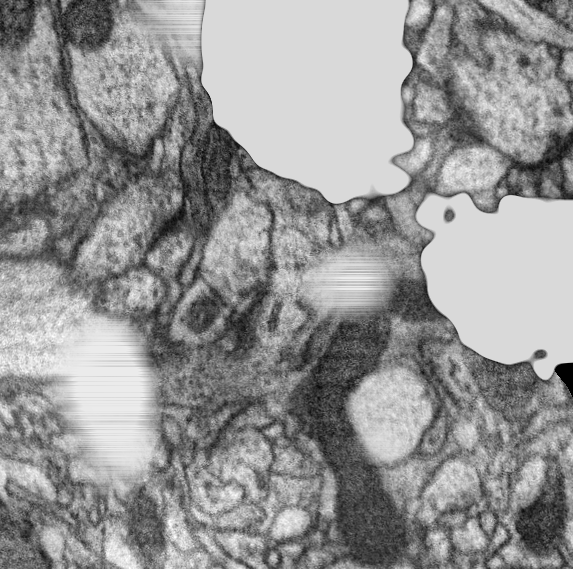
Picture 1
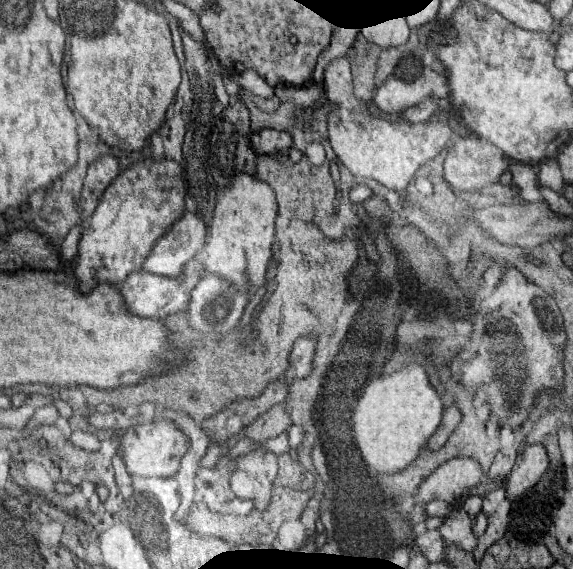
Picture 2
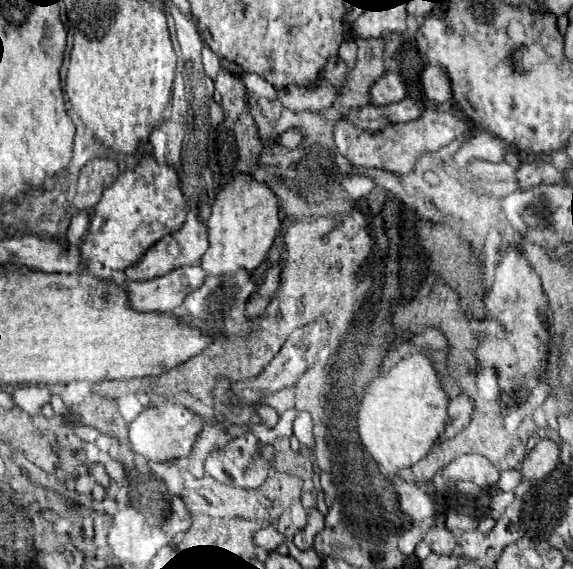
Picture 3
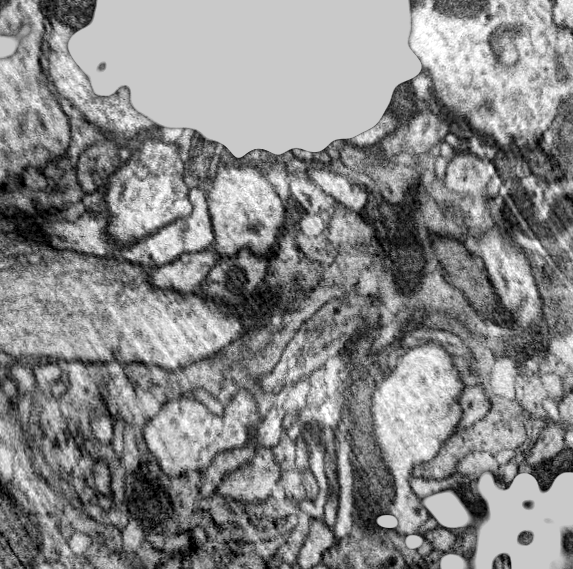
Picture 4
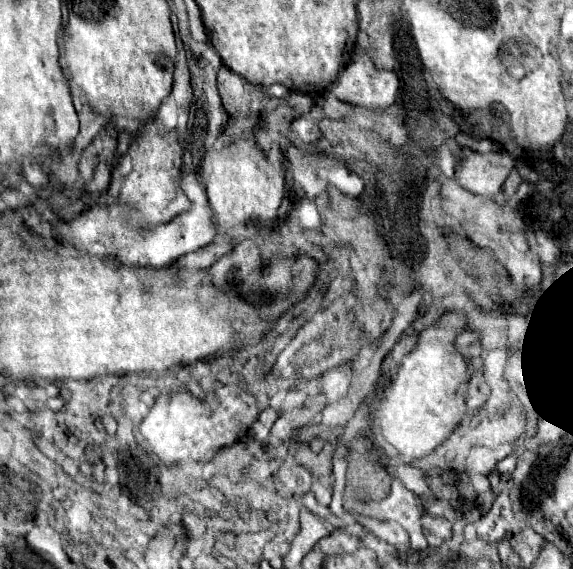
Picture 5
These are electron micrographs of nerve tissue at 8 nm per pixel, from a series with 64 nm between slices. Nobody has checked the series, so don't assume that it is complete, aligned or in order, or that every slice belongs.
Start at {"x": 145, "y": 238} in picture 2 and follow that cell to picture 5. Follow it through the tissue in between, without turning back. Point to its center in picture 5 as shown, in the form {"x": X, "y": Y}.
{"x": 148, "y": 178}

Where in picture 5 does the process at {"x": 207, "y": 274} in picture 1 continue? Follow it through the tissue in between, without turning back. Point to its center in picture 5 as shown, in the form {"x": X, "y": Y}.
{"x": 244, "y": 188}

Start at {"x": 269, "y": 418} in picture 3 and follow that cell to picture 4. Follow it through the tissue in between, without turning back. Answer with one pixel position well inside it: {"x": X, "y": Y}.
{"x": 270, "y": 433}

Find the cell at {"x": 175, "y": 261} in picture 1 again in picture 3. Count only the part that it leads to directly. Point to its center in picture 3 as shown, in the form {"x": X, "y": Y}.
{"x": 183, "y": 248}

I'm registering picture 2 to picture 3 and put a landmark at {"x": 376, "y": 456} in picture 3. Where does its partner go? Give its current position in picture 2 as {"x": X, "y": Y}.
{"x": 376, "y": 460}

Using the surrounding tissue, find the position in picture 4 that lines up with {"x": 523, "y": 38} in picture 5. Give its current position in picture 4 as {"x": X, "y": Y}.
{"x": 517, "y": 20}

